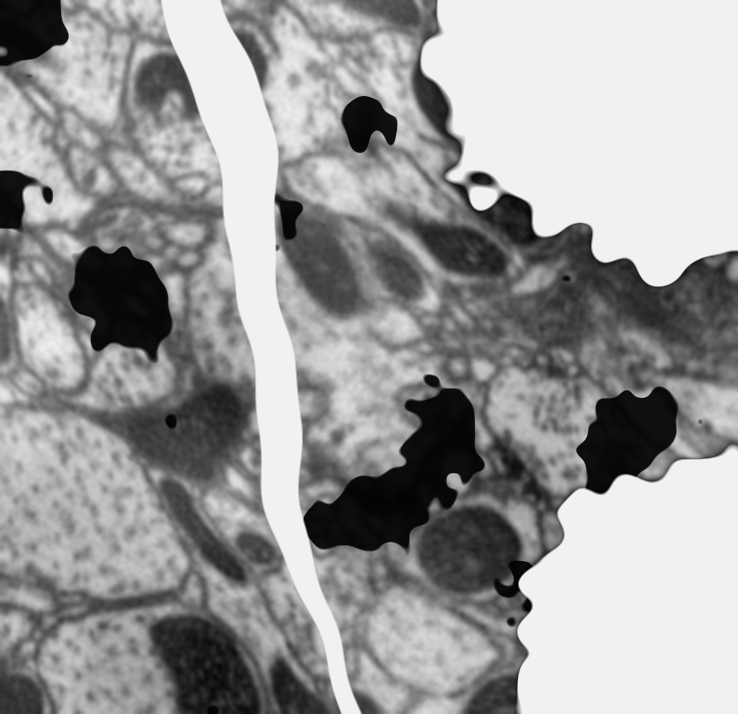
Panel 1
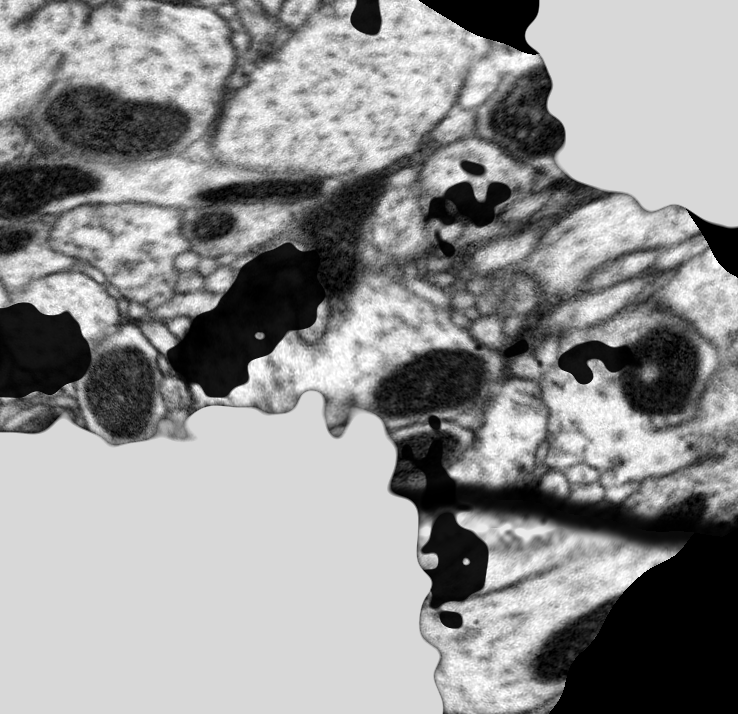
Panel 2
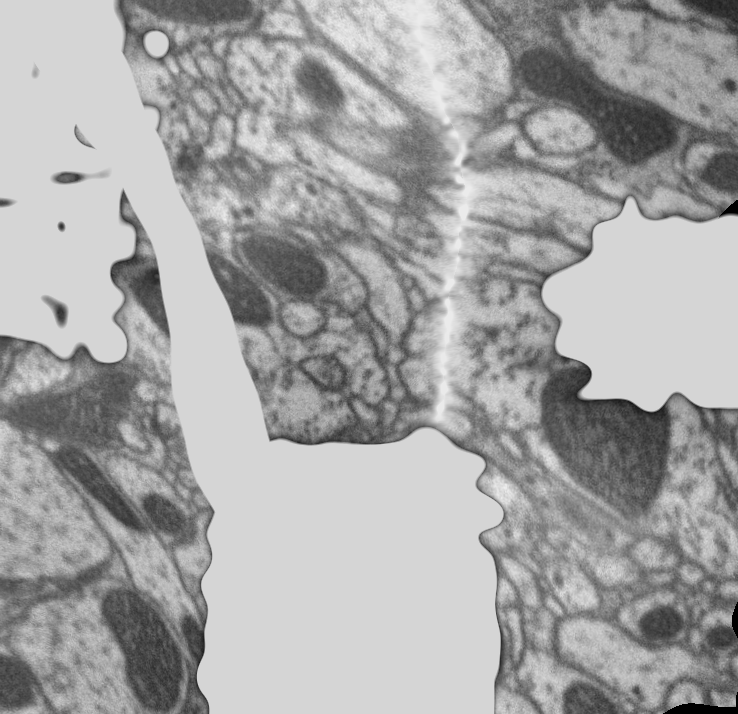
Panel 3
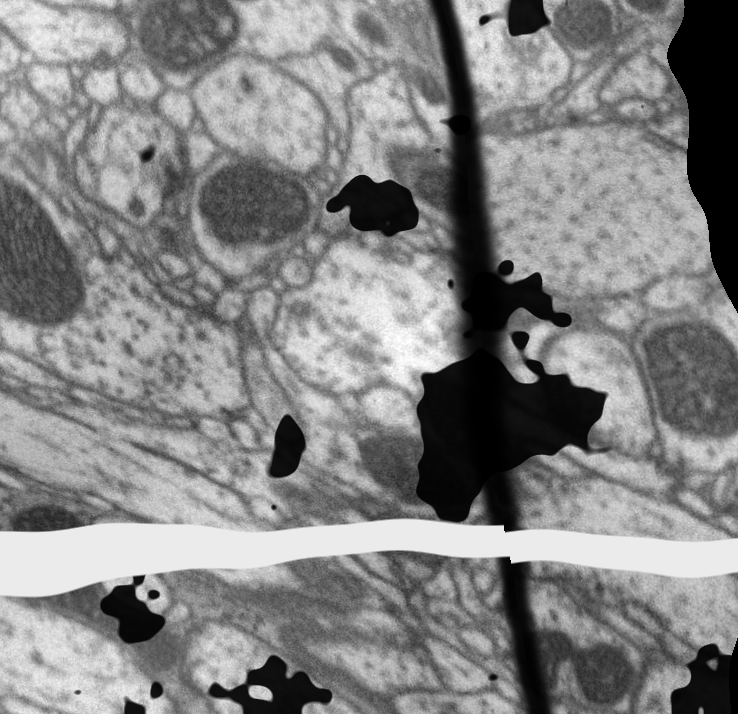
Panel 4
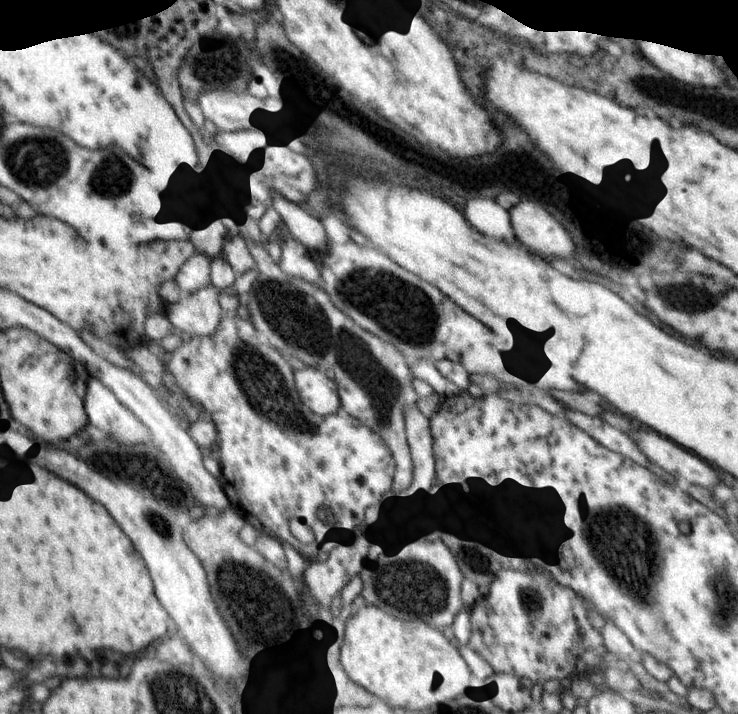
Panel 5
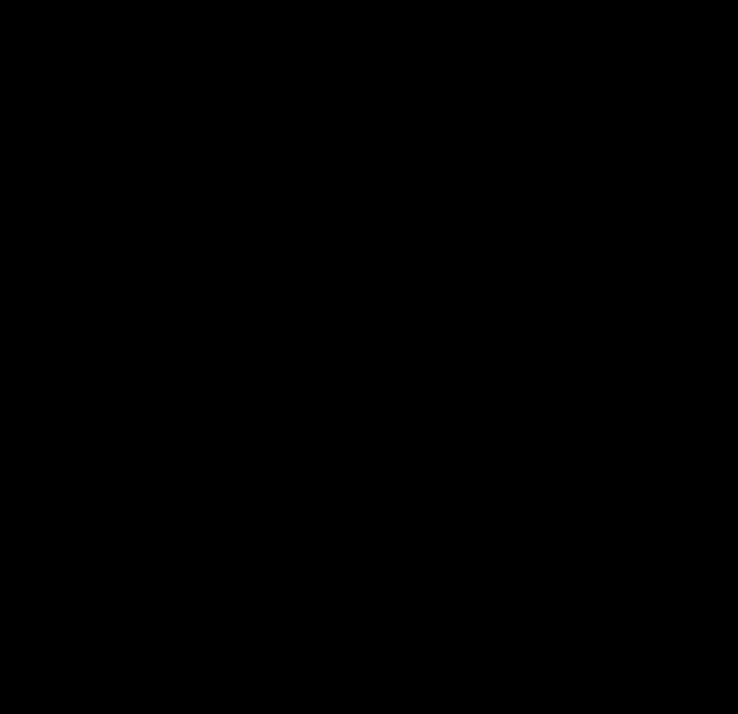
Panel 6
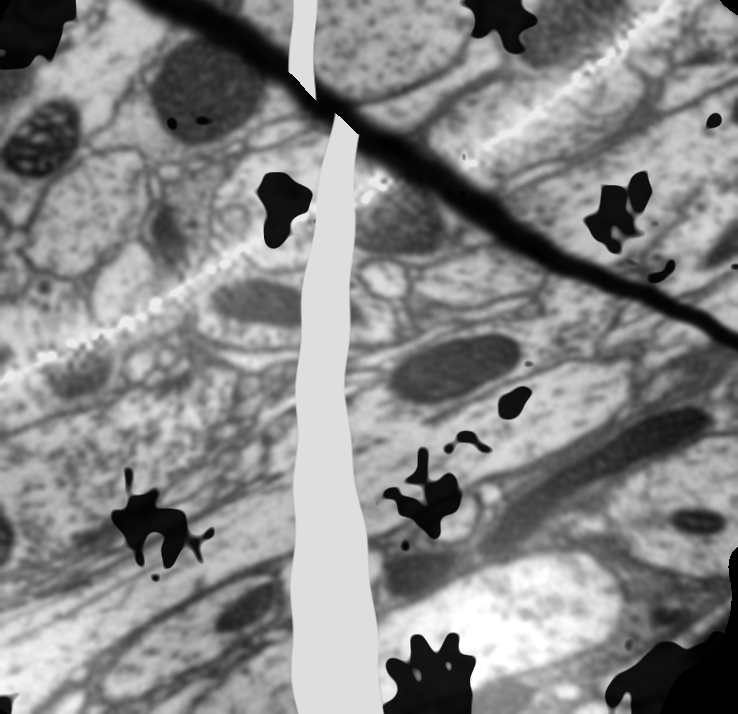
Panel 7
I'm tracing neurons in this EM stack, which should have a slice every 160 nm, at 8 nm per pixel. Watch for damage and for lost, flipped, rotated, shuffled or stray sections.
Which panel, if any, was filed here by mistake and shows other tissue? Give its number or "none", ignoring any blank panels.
none

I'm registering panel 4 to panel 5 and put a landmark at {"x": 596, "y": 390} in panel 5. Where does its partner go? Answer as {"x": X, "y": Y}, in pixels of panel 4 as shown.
{"x": 69, "y": 412}

